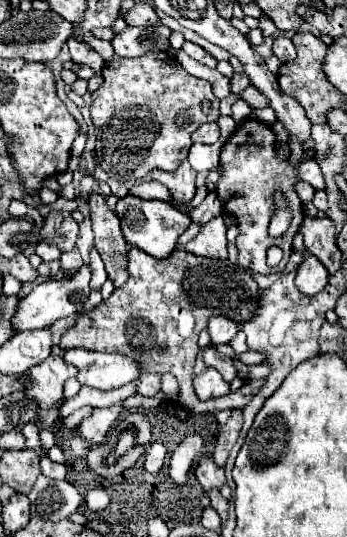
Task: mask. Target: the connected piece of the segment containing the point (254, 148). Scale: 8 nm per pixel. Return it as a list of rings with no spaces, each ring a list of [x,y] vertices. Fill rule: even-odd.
[[[250,118],[242,126],[236,128],[236,132],[228,138],[228,142],[220,154],[218,196],[220,196],[222,208],[226,212],[230,212],[238,222],[238,230],[240,230],[240,234],[236,238],[238,264],[242,268],[258,272],[258,274],[274,274],[274,272],[284,270],[284,266],[290,258],[290,252],[292,252],[292,238],[294,238],[294,234],[298,233],[304,219],[302,202],[292,188],[292,184],[298,182],[298,166],[290,166],[288,160],[276,158],[274,140],[276,140],[276,136],[266,124]],[[276,190],[282,190],[282,194],[286,198],[286,206],[292,213],[292,221],[288,230],[280,238],[270,238],[266,230],[276,212],[276,204],[274,204]],[[270,246],[280,246],[284,252],[282,262],[274,268],[266,266],[266,250]]]

